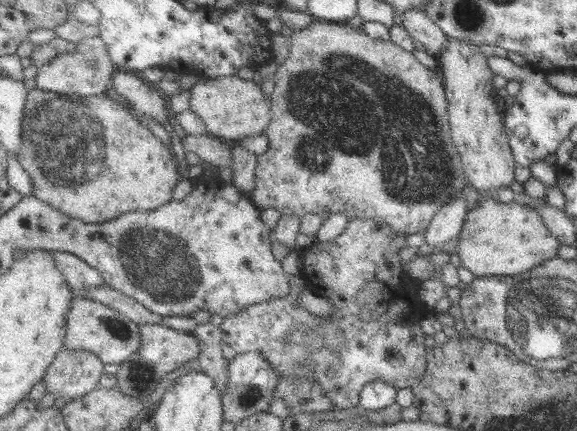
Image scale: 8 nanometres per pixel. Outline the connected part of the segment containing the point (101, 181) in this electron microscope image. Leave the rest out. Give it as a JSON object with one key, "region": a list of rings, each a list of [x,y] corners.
{"region":[[[35,88],[29,93],[25,111],[22,149],[17,159],[30,175],[32,195],[39,200],[88,223],[113,221],[135,210],[155,210],[174,200],[174,190],[181,180],[179,160],[127,107],[109,95],[85,97]]]}

